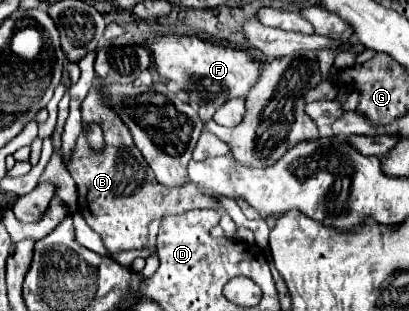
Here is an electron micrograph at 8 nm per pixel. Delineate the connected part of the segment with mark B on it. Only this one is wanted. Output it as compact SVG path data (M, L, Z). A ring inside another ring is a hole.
M103 82L93 84L81 104L81 114L83 126L87 126L89 122L97 122L103 128L105 150L93 152L85 136L81 134L67 168L79 188L79 212L85 222L101 236L109 254L125 250L143 250L149 238L147 226L155 218L185 214L193 208L213 208L215 212L223 212L223 206L213 194L201 192L191 182L181 188L165 188L153 178L153 170L149 170L143 154L135 146L129 128L125 126L125 122L121 122L119 114L103 102L105 92L101 88Z

